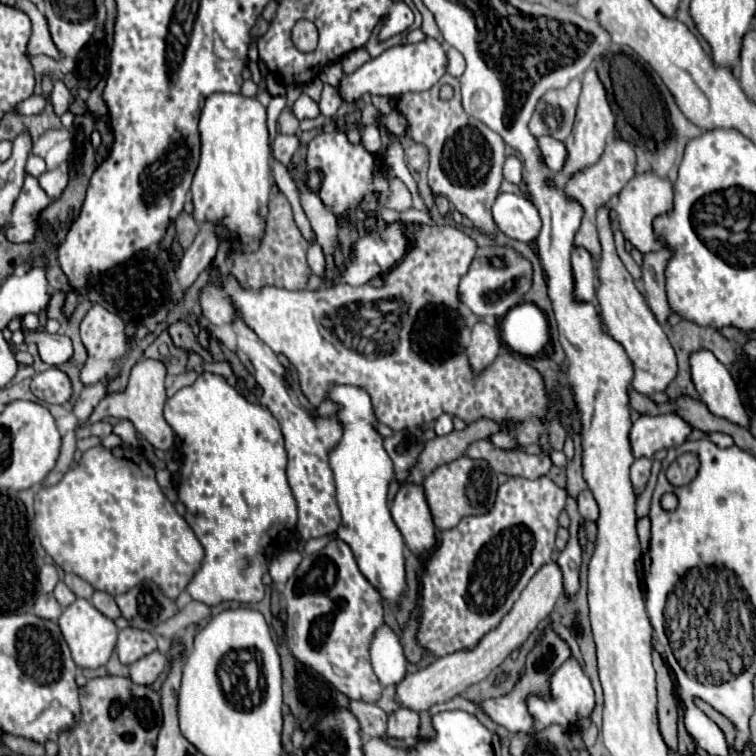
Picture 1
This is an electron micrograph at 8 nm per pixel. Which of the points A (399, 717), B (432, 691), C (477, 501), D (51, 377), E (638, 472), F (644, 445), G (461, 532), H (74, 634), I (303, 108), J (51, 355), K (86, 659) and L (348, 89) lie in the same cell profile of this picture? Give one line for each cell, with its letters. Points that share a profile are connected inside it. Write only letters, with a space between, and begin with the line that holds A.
A
B
C
D
E
F
G
H K
I
J
L

